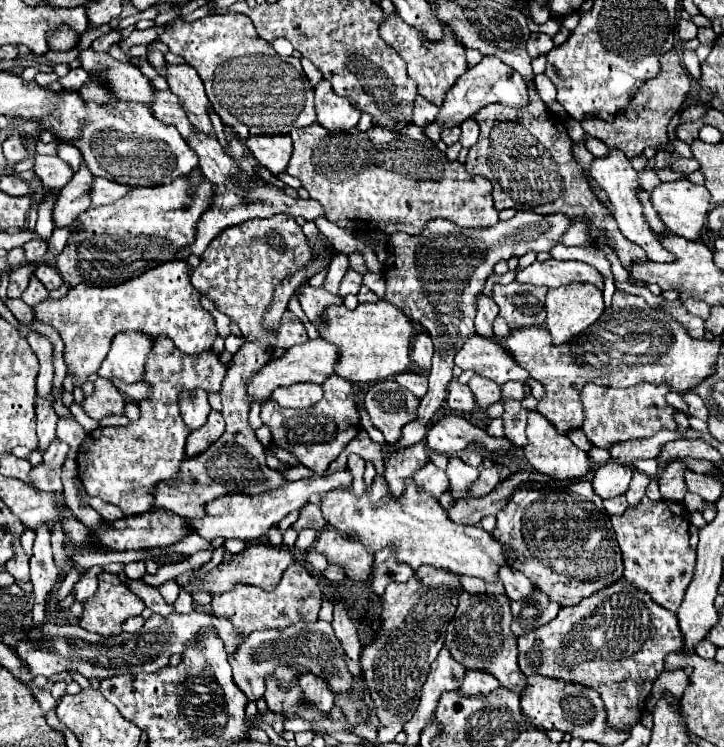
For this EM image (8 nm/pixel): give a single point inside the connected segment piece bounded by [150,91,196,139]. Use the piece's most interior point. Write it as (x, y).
(167, 106)

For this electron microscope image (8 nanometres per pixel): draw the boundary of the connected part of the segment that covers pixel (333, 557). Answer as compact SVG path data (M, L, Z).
M326 527L320 533L320 537L314 541L314 549L322 553L328 563L342 565L350 577L366 577L372 569L374 559L370 553L364 551L364 545L360 541L348 541L332 527Z

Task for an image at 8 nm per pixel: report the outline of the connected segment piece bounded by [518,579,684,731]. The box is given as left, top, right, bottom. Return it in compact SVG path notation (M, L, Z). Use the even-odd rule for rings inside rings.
M620 579L578 605L562 607L548 625L518 637L518 665L526 677L538 673L592 687L604 701L608 725L630 731L640 721L652 681L664 671L664 655L682 647L676 615Z

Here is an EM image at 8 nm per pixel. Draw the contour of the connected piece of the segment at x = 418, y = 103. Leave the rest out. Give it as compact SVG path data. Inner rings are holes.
M416 95L414 101L414 113L412 113L412 121L420 127L426 127L432 119L436 119L438 115L438 107L432 105L430 101L426 101L422 95Z

